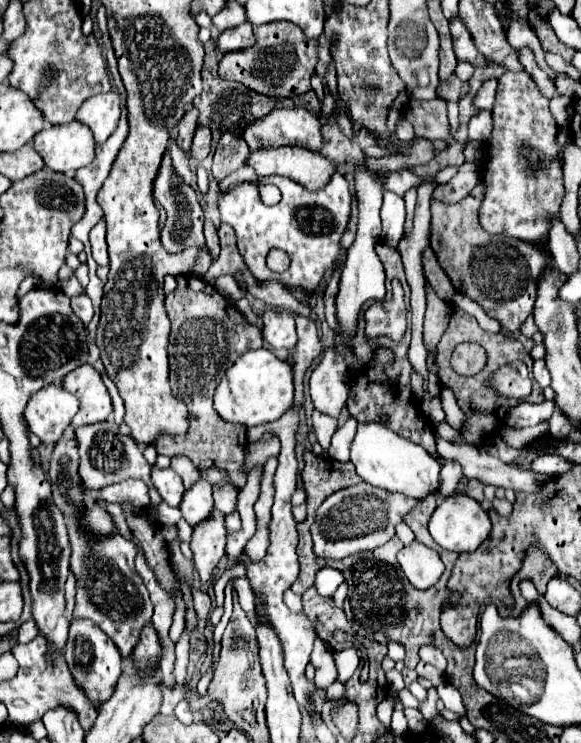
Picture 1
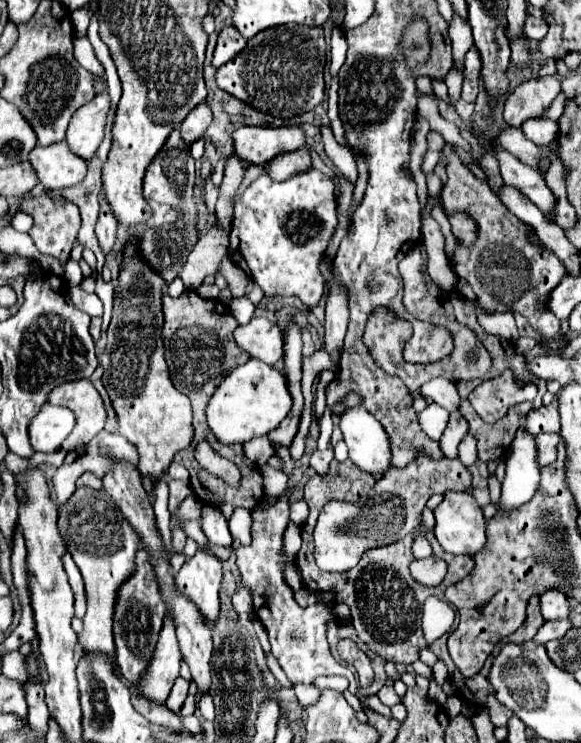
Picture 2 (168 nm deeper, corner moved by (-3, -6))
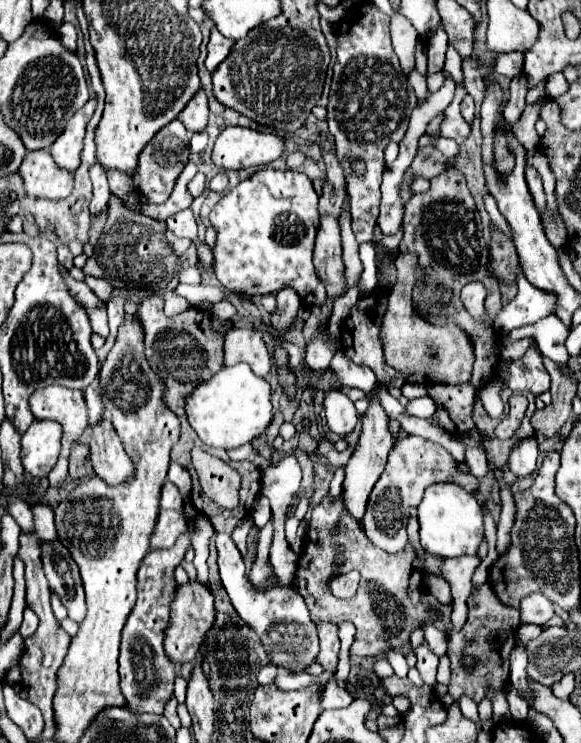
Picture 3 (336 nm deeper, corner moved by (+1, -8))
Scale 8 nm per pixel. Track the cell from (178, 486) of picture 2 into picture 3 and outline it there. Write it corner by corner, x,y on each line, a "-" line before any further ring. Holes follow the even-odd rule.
165,480
163,488
161,488
161,508
171,508
171,510
183,508
183,498
181,498
177,486
171,484
169,480

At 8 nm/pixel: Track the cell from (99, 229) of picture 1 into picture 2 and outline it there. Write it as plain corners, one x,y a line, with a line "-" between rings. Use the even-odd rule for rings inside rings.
101,198
101,212
99,212
95,234
99,238
99,246
101,246
103,254
111,252
113,246
115,246
115,242
117,242
117,220
113,218
111,208
105,202
105,198

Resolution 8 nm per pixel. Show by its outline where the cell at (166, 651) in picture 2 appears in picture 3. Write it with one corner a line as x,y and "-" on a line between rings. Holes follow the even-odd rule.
187,582
177,588
177,598
173,600
173,606
171,606
171,626
167,628
167,634
165,634
165,652
177,666
181,666
185,660
195,658
199,644
205,640
207,632
213,626
213,620
215,620
213,594
203,584

